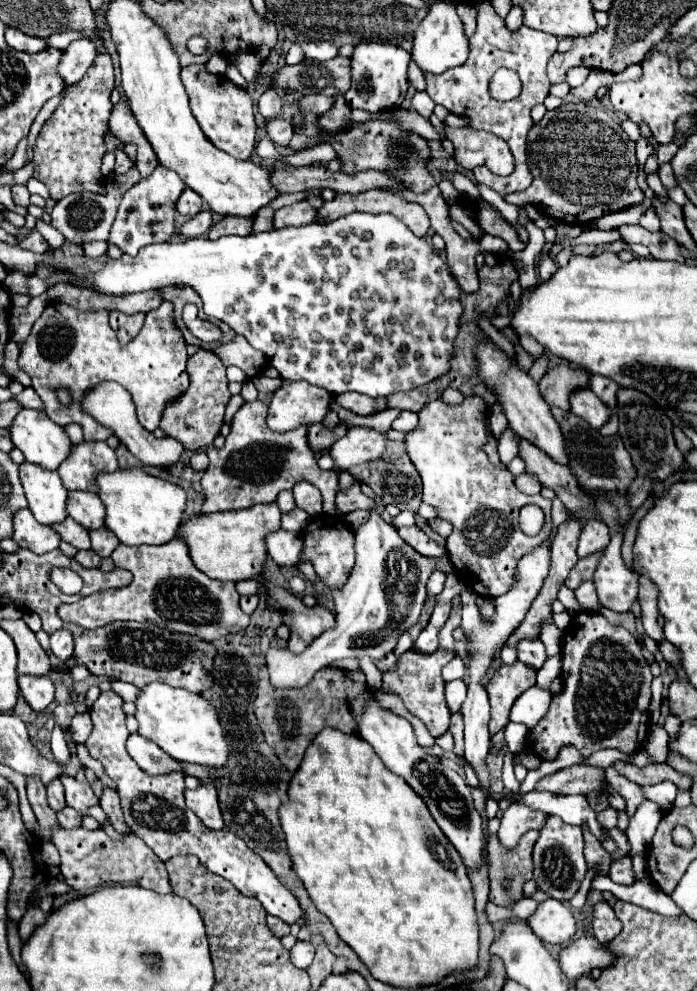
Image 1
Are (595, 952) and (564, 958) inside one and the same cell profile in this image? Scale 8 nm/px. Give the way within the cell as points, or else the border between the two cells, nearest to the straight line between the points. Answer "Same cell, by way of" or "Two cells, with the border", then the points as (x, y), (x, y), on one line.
Same cell, by way of (579, 956)

